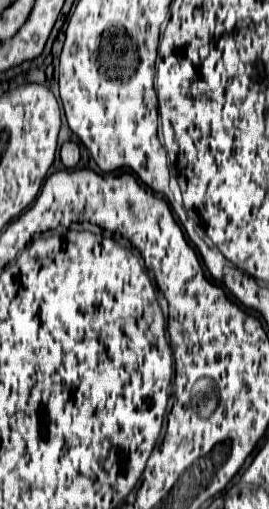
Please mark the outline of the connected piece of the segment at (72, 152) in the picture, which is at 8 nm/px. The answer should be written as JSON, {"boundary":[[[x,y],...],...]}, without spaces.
{"boundary":[[[64,142],[60,148],[60,158],[66,168],[74,168],[80,160],[80,148],[74,142]]]}

